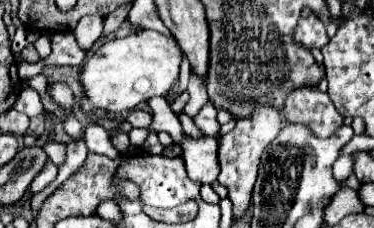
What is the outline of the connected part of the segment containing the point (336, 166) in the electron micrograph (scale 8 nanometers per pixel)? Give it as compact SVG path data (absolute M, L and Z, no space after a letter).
M339 156L339 160L333 164L333 176L337 176L337 180L345 180L347 176L353 174L351 166L353 166L351 156Z

